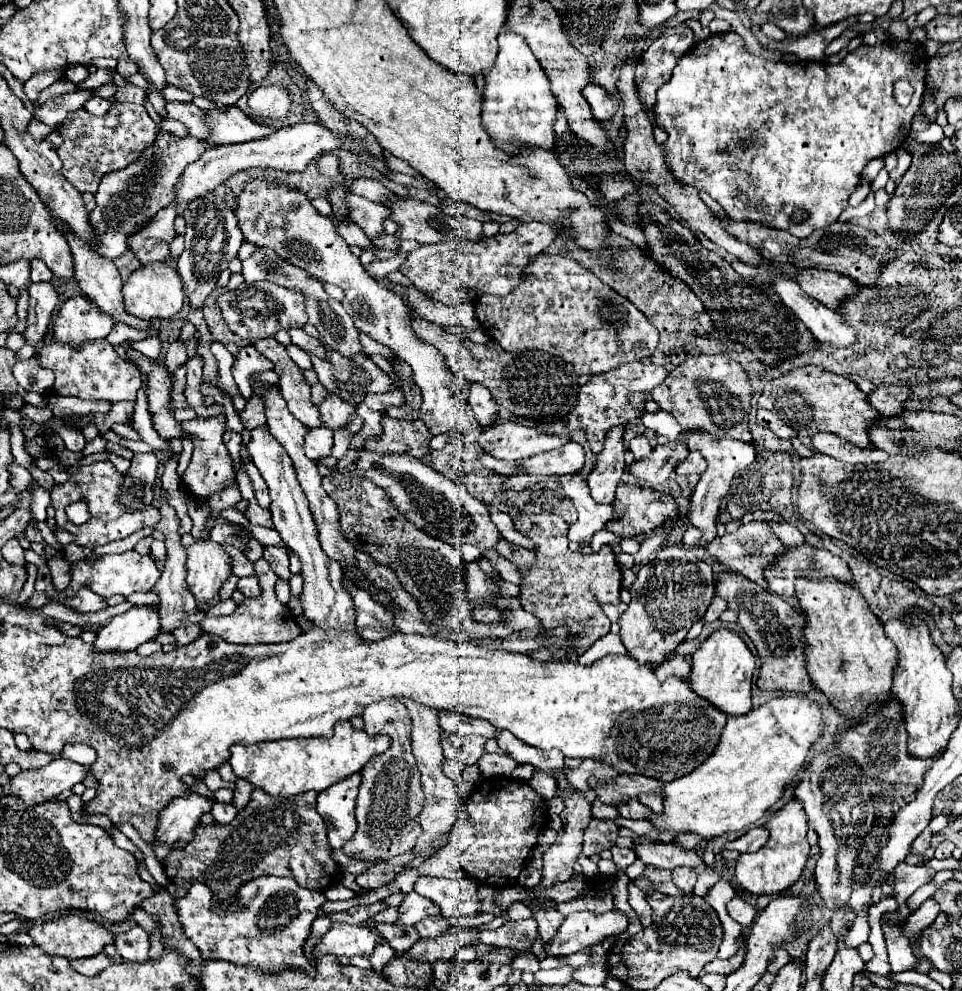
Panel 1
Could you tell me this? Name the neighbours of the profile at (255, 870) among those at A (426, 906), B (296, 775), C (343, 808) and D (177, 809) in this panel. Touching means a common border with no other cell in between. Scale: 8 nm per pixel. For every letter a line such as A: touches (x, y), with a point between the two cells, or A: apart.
A: apart
B: touches (285, 796)
C: touches (324, 820)
D: touches (188, 841)

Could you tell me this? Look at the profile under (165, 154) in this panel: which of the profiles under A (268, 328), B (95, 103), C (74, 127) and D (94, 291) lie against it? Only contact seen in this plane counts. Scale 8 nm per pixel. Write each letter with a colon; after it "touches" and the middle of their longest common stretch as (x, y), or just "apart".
A: apart
B: apart
C: touches (126, 165)
D: touches (102, 255)

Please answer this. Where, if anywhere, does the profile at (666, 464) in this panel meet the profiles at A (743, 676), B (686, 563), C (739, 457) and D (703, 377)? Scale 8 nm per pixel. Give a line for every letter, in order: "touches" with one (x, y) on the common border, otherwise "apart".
A: apart
B: apart
C: touches (698, 433)
D: touches (696, 428)

